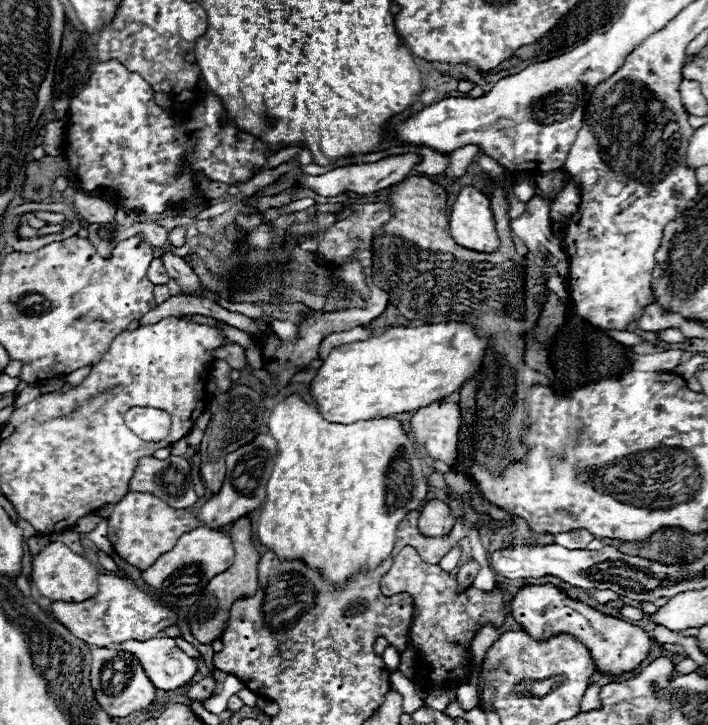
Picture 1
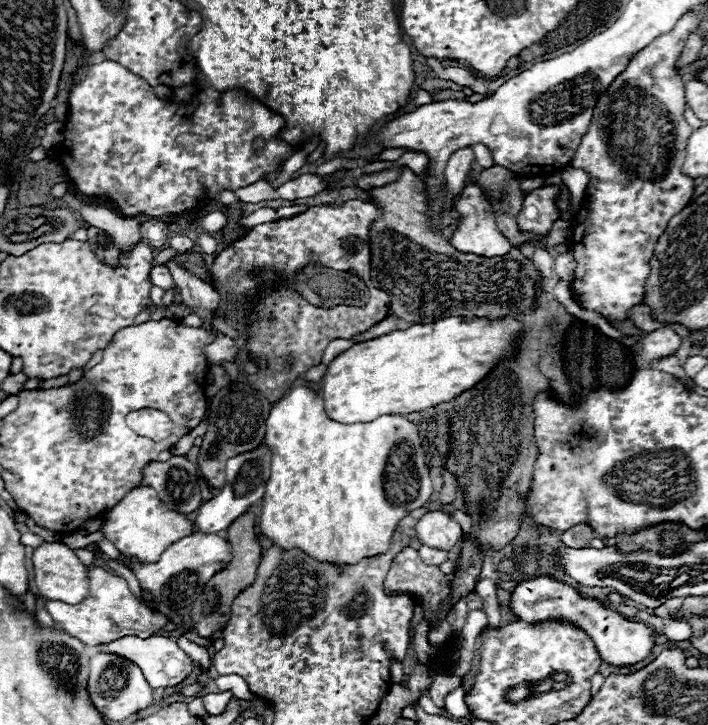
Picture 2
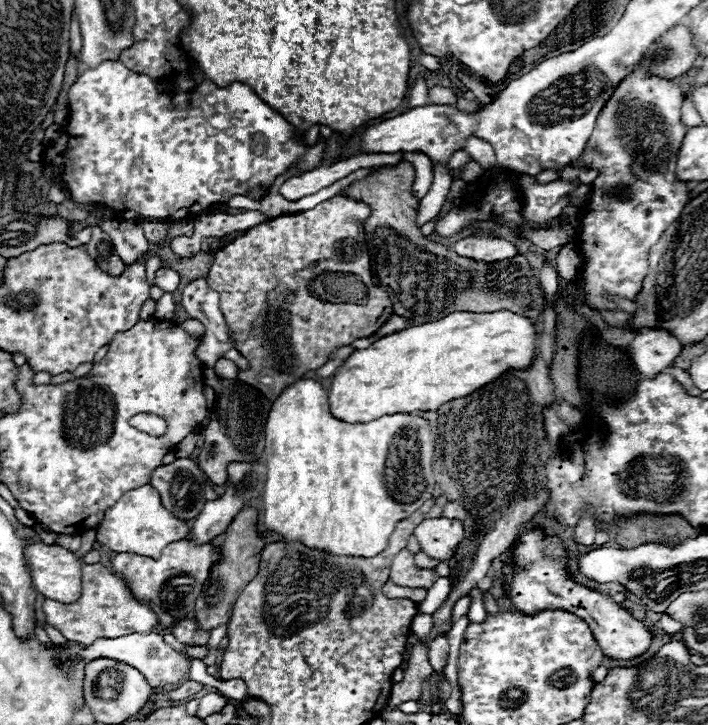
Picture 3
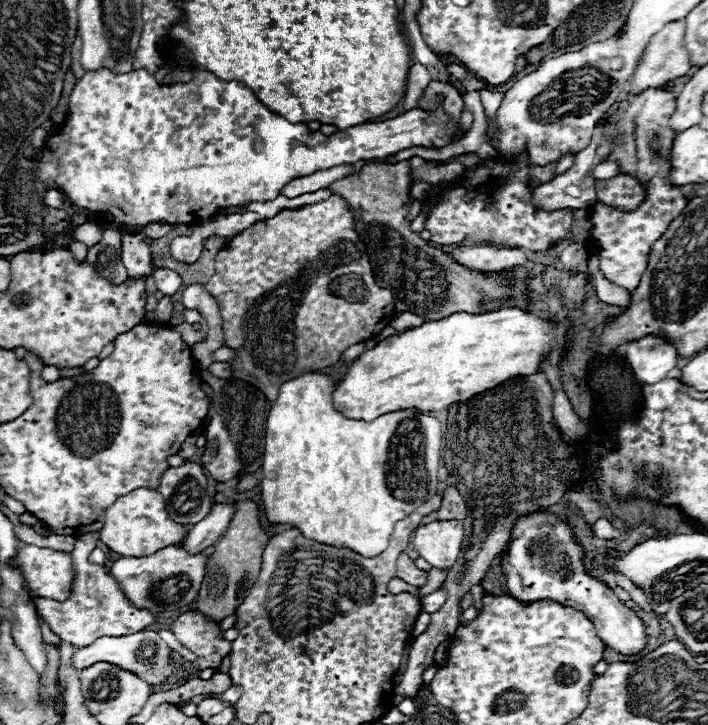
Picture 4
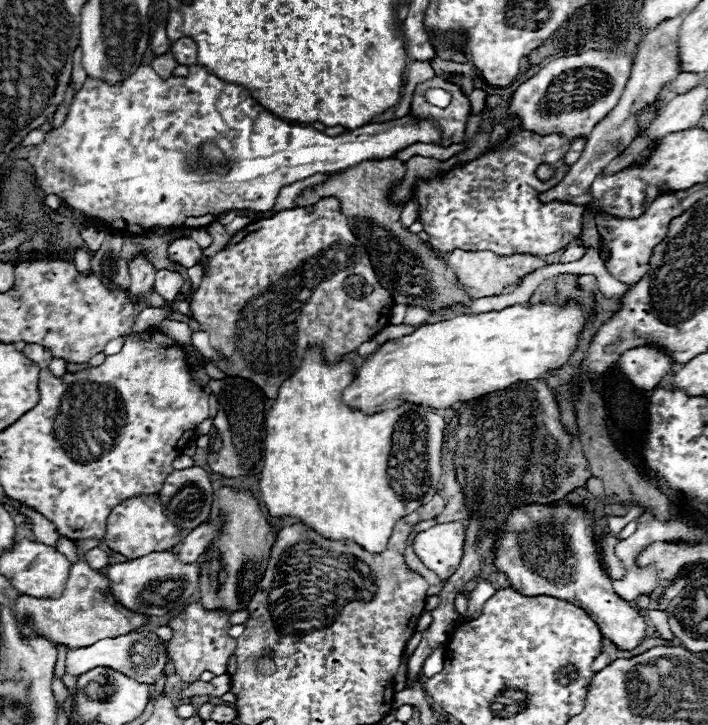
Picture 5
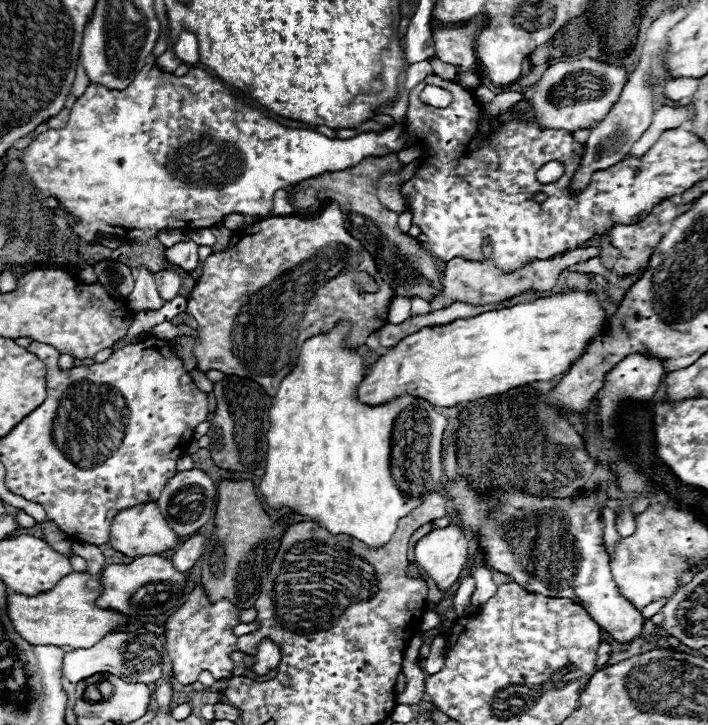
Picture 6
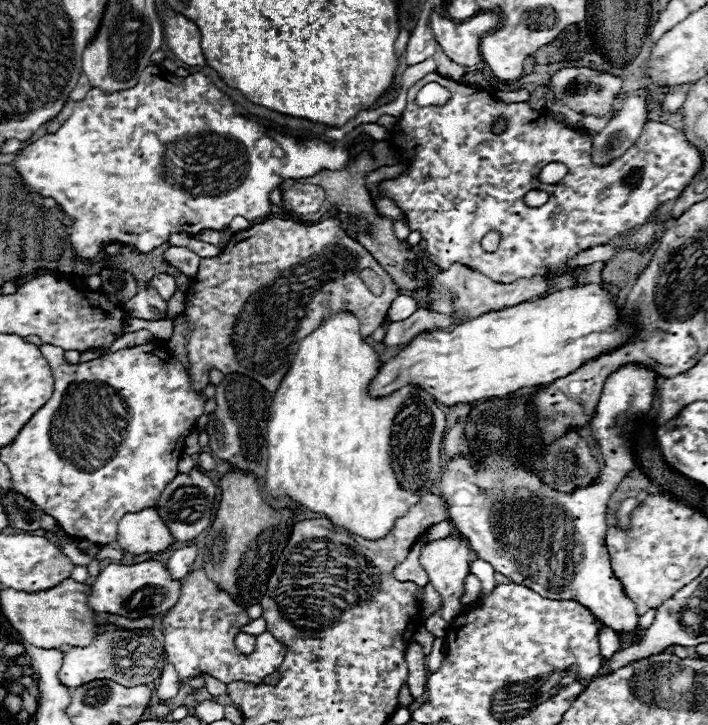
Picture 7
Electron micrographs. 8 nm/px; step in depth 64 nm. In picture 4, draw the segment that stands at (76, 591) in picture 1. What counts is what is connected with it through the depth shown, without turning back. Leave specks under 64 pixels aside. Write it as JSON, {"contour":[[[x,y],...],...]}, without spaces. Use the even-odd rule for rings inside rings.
{"contour":[[[22,544],[10,560],[10,566],[20,568],[26,588],[32,596],[66,600],[72,586],[72,556],[52,548]]]}

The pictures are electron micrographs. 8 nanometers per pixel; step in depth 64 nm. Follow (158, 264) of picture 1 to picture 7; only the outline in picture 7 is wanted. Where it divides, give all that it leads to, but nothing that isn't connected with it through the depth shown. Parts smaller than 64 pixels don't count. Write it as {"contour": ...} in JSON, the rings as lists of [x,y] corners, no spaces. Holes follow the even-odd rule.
{"contour":[[[156,274],[152,278],[152,284],[156,288],[156,292],[164,298],[164,300],[170,300],[170,296],[174,294],[176,290],[176,280],[170,276],[170,274]]]}

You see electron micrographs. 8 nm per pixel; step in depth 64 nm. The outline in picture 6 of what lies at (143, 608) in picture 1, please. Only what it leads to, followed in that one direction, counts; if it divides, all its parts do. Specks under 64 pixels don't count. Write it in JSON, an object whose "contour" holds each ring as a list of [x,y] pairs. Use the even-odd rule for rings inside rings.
{"contour":[[[72,572],[66,578],[62,578],[54,590],[40,592],[38,596],[24,596],[18,592],[10,592],[10,596],[6,596],[8,616],[16,632],[30,644],[90,648],[98,640],[102,640],[106,634],[116,632],[120,630],[120,626],[130,624],[128,616],[114,610],[102,610],[94,604],[100,592],[102,592],[102,586],[96,576],[90,576],[88,572],[84,574]]]}

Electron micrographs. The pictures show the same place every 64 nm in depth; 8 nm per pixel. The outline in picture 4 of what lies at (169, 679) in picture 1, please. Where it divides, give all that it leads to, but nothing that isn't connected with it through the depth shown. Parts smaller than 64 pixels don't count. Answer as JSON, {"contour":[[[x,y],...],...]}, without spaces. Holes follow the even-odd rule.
{"contour":[[[142,630],[142,632],[136,632],[136,634],[126,634],[126,636],[116,636],[116,638],[104,636],[104,638],[98,638],[96,642],[92,642],[90,646],[78,648],[72,654],[72,664],[74,664],[76,670],[84,670],[84,668],[88,668],[90,664],[96,664],[96,662],[118,664],[120,668],[126,668],[128,672],[134,672],[136,676],[142,676],[142,680],[146,680],[152,686],[160,684],[174,670],[170,648],[152,630]]]}

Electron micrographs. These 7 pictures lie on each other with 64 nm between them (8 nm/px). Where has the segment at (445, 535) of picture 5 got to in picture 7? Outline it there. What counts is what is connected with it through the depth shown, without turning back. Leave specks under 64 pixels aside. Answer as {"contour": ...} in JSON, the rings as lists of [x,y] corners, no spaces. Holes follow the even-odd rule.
{"contour":[[[450,536],[446,540],[438,540],[438,542],[428,542],[422,550],[420,564],[426,570],[426,574],[430,578],[430,584],[442,596],[440,616],[446,622],[452,622],[462,610],[460,598],[464,594],[464,578],[470,574],[470,560],[472,560],[472,550],[468,548],[468,544],[462,538],[456,538],[456,536]]]}

